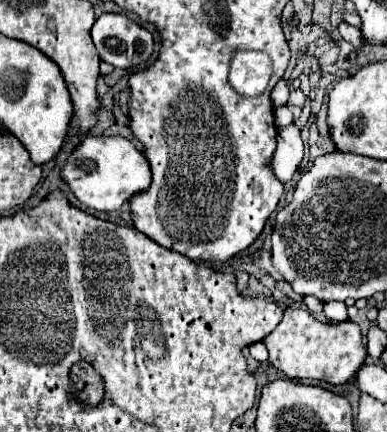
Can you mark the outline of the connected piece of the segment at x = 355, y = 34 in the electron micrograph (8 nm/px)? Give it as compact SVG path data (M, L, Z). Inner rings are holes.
M341 22L341 24L337 26L337 30L339 30L341 38L347 40L347 42L351 42L355 48L361 48L361 46L363 46L363 40L361 40L361 32L359 32L359 28L349 26L347 22Z

